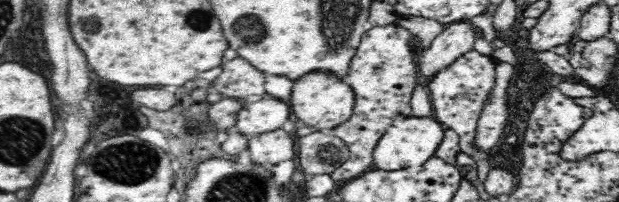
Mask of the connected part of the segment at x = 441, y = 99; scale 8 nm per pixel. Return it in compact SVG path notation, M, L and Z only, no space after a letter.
M473 49L434 74L429 81L431 116L442 127L451 129L459 135L460 151L464 151L477 161L479 168L475 172L475 177L481 180L487 177L491 169L487 163L489 155L485 151L472 149L472 142L475 139L475 129L477 129L478 119L482 113L484 100L489 96L489 92L496 83L495 64L496 59L493 56L481 55Z

